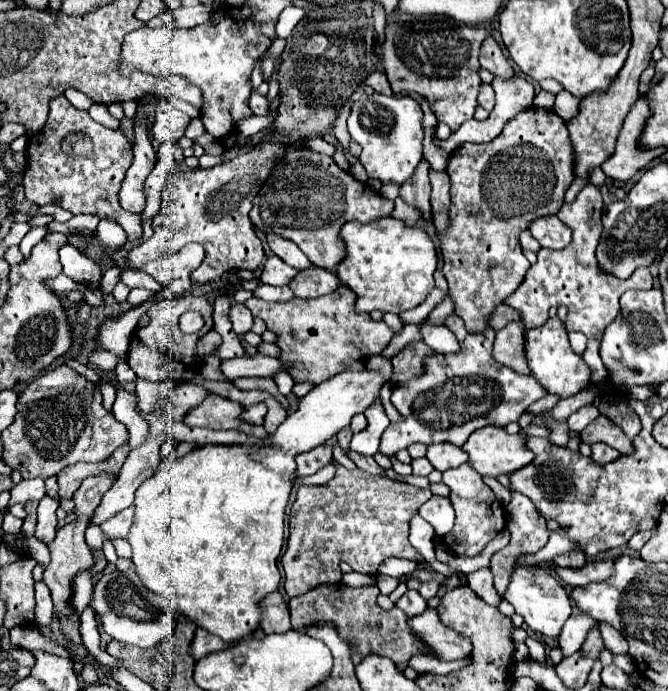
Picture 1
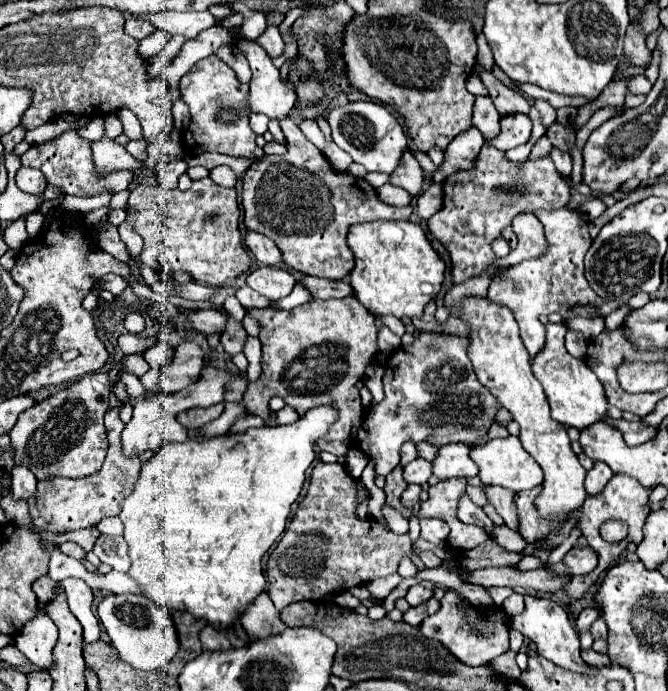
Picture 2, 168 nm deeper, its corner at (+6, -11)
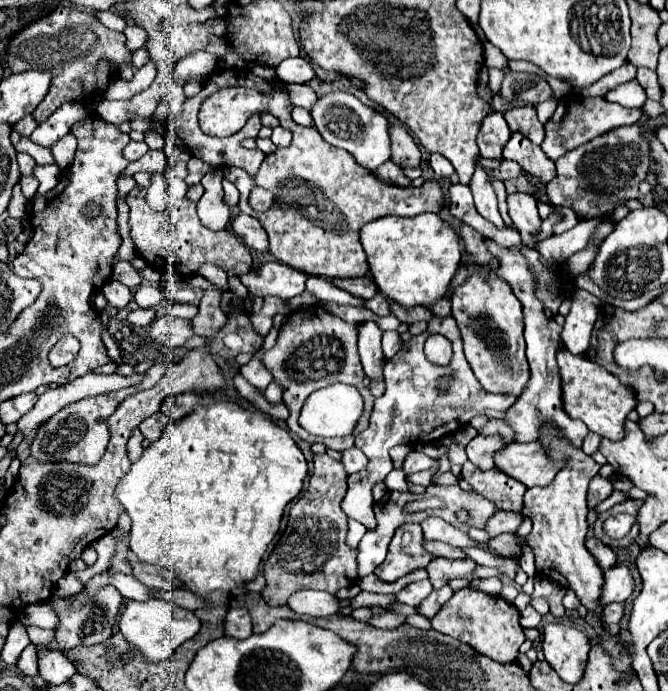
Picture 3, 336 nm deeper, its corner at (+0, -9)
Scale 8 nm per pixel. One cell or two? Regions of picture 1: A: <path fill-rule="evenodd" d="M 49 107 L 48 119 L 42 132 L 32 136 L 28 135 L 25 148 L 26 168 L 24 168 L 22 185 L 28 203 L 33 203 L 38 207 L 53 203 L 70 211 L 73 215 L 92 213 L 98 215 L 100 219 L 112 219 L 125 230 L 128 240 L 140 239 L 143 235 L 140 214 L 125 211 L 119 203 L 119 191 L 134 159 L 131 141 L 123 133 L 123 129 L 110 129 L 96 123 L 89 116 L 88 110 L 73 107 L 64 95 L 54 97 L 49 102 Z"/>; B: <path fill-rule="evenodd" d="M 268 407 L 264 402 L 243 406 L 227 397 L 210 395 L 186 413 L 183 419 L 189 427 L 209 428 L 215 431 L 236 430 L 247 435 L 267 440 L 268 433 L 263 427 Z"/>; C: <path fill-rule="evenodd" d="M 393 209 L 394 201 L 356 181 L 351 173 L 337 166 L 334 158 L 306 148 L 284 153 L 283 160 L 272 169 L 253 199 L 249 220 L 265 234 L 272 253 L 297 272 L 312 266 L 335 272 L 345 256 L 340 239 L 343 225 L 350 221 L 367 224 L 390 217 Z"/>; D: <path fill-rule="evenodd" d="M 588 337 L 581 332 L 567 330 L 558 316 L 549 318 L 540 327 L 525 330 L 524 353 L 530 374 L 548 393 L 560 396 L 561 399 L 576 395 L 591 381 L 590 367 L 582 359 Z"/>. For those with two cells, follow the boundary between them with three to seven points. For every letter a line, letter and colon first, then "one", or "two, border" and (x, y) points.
A: one
B: two, border (246, 406), (241, 417), (251, 424), (261, 425)
C: two, border (266, 236), (273, 232), (293, 241), (312, 265)
D: two, border (568, 331), (566, 333), (568, 343), (580, 356)

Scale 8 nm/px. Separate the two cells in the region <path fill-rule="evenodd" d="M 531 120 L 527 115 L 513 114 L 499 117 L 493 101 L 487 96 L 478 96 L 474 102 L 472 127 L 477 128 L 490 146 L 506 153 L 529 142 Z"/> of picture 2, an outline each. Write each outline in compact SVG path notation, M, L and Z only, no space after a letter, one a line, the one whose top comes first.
M488 95L476 97L472 114L472 127L481 132L486 142L496 138L500 133L500 117Z
M513 114L500 117L500 133L488 143L504 153L527 144L532 133L531 123L527 115Z

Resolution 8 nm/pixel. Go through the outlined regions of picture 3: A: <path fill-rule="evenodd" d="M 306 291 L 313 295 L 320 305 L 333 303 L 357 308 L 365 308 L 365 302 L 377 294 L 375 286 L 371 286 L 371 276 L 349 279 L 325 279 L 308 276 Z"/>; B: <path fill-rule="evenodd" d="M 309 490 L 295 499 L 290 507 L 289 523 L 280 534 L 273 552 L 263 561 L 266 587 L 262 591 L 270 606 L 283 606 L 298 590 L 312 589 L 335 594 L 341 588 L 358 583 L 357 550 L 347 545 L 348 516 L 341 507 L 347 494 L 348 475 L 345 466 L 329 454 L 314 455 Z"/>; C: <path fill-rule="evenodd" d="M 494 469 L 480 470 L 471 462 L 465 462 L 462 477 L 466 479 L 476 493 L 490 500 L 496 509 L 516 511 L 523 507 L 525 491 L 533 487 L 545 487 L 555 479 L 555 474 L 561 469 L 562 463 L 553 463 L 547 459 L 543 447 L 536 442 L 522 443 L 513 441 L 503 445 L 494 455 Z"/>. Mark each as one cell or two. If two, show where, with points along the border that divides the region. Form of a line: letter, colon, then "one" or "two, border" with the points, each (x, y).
A: two, border (330, 279), (334, 285), (366, 300)
B: one
C: two, border (494, 469), (500, 469), (504, 473), (515, 477), (528, 488)

